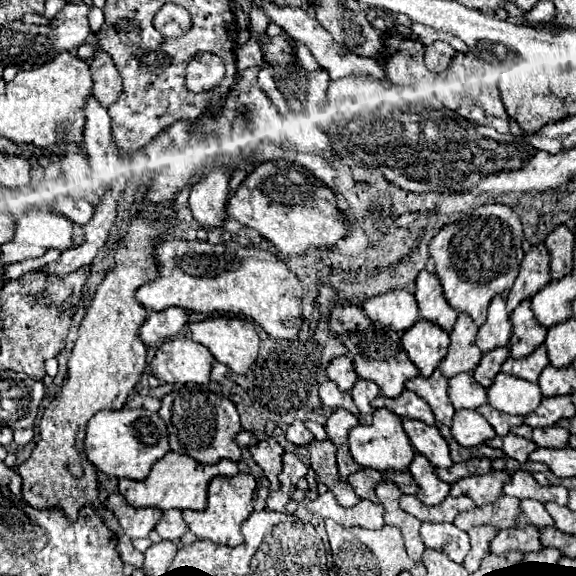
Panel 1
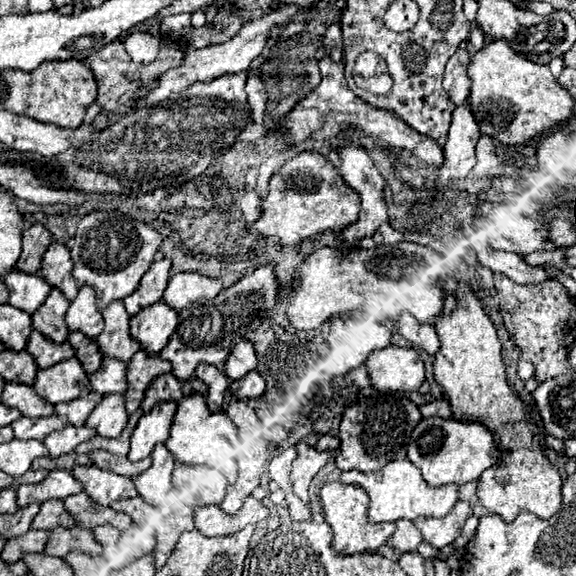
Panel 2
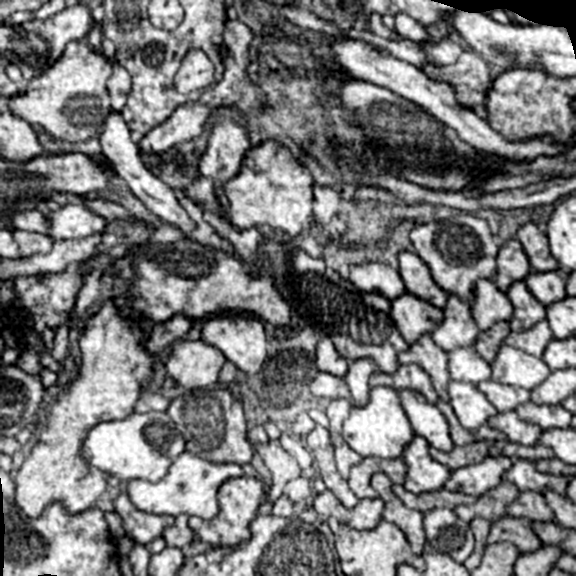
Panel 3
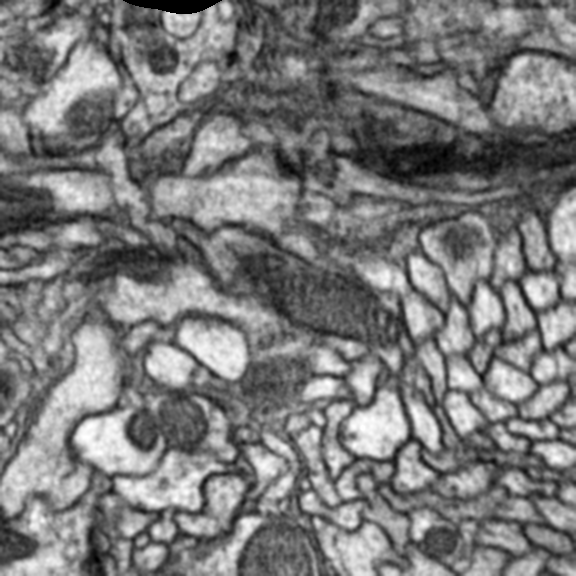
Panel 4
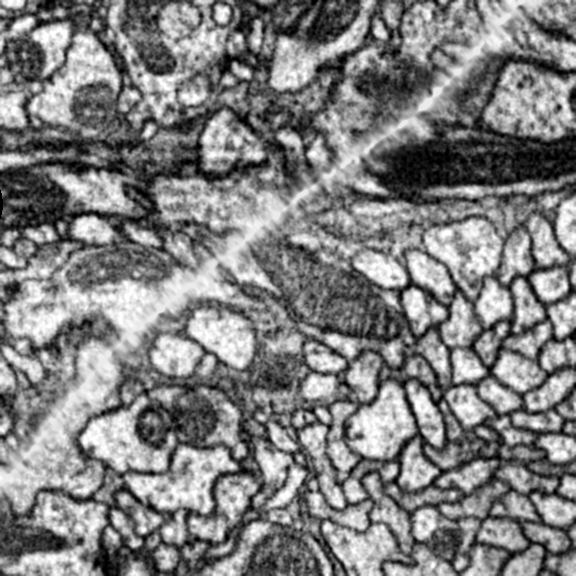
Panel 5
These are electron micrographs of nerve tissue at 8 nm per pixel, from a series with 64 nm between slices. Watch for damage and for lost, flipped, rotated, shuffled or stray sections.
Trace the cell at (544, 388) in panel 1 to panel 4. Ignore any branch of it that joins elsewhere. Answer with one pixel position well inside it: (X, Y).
(547, 367)

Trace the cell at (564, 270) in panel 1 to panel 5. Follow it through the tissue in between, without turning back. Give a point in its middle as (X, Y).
(547, 254)

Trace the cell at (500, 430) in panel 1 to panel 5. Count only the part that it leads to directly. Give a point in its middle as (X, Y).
(503, 402)

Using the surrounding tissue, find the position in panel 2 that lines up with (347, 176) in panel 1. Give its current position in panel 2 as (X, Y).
(241, 171)

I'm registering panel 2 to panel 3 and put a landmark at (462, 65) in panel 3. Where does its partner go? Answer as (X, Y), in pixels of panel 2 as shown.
(123, 58)

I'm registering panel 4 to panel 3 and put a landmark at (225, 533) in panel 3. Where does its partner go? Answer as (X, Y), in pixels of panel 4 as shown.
(209, 527)

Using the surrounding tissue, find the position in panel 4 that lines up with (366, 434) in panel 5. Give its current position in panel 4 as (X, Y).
(361, 434)

